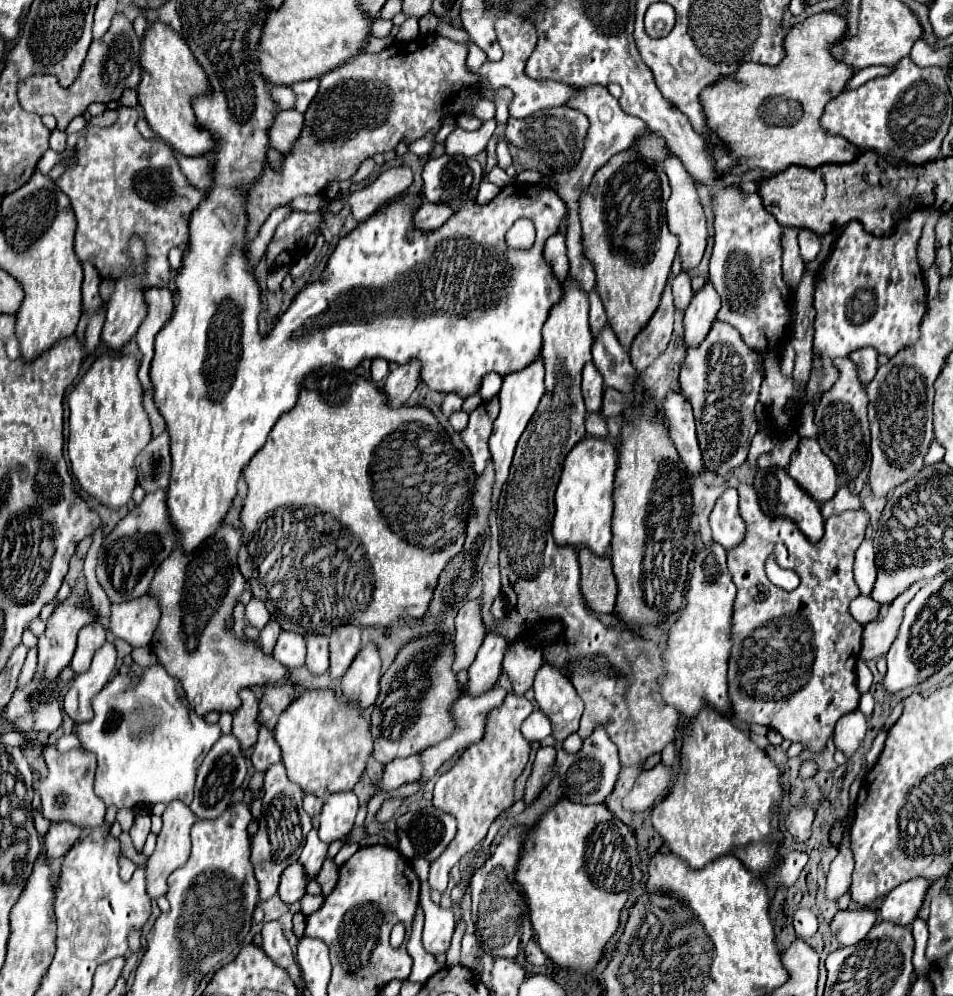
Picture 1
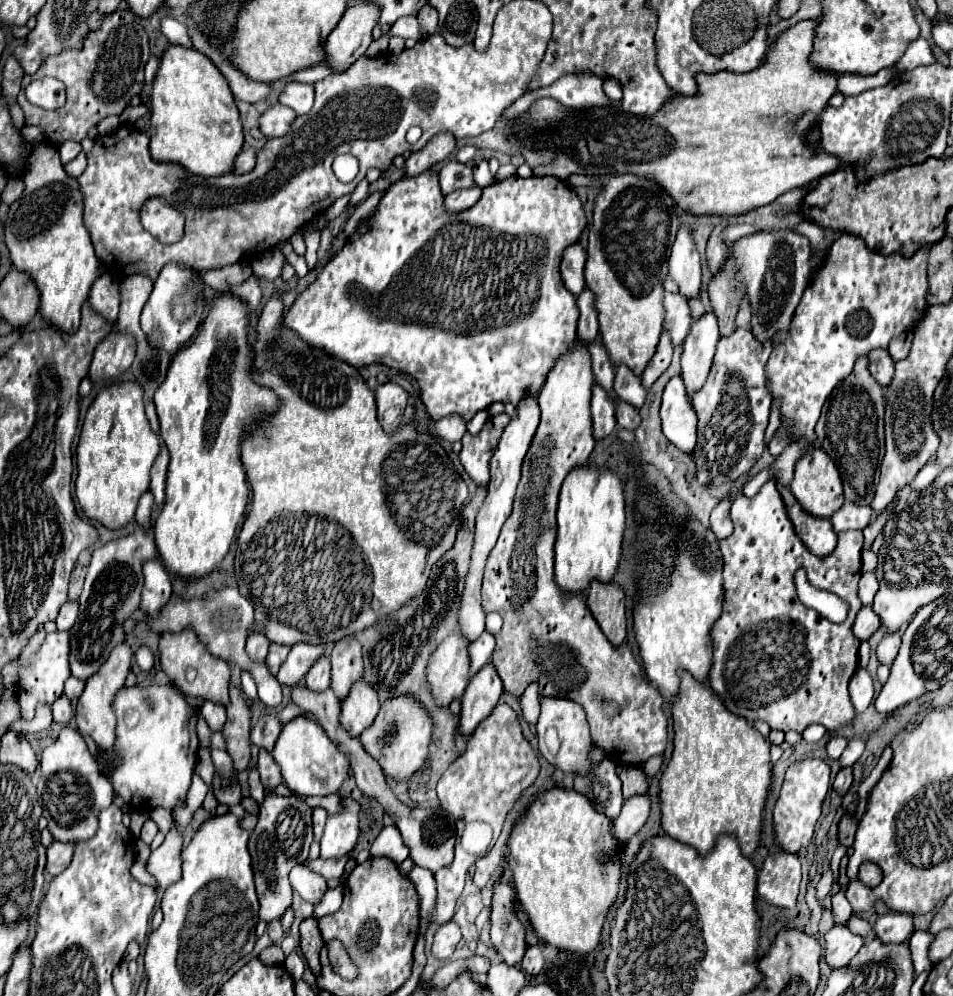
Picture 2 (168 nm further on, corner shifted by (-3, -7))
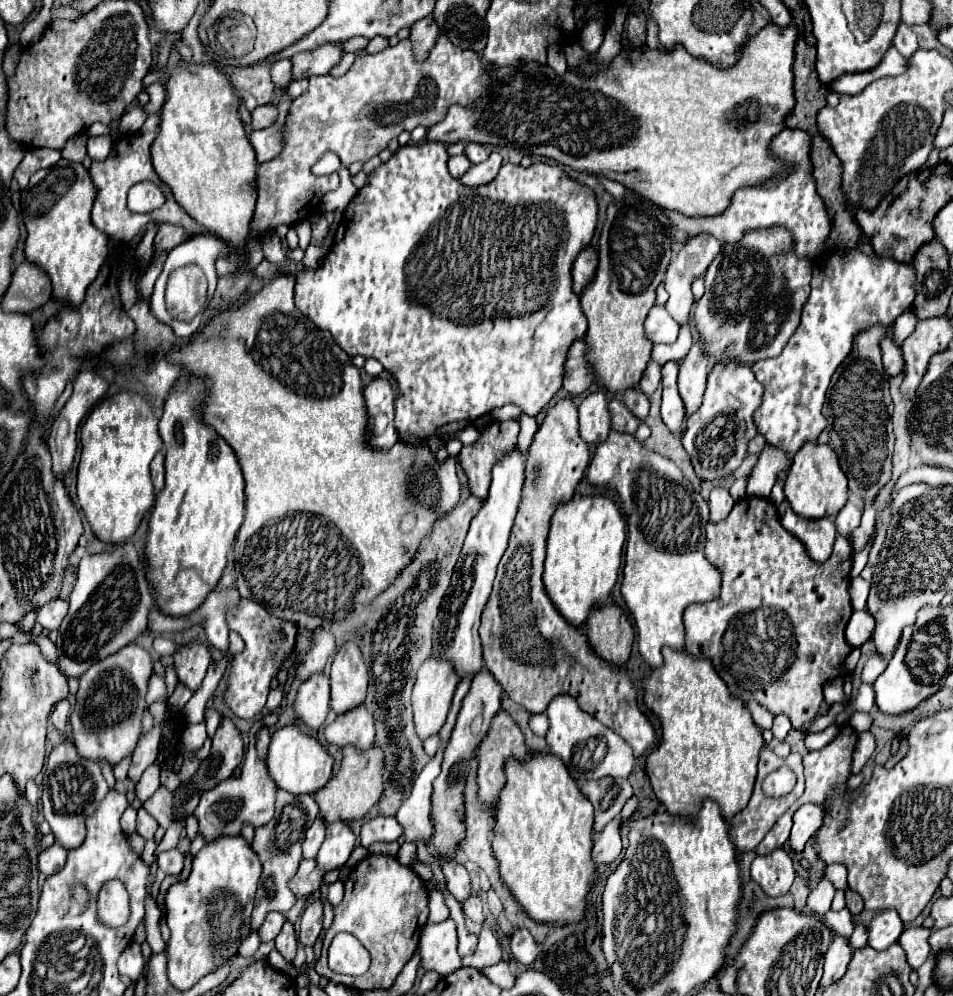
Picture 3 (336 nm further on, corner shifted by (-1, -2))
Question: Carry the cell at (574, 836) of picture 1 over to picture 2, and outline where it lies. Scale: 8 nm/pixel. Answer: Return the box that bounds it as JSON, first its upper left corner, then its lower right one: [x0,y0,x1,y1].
[507,786,625,952]

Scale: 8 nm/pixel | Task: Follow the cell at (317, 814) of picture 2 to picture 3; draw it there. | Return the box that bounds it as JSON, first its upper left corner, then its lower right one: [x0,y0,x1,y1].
[303,817,325,859]

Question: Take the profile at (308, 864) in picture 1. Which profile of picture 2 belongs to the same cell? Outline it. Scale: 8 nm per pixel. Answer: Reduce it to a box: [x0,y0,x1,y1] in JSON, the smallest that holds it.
[289,862,327,902]

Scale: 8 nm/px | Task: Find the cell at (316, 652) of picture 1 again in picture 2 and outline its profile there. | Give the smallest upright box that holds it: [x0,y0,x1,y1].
[305,648,331,690]

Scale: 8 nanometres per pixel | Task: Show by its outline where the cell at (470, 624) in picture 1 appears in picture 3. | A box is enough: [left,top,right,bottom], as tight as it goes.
[411,657,459,741]

